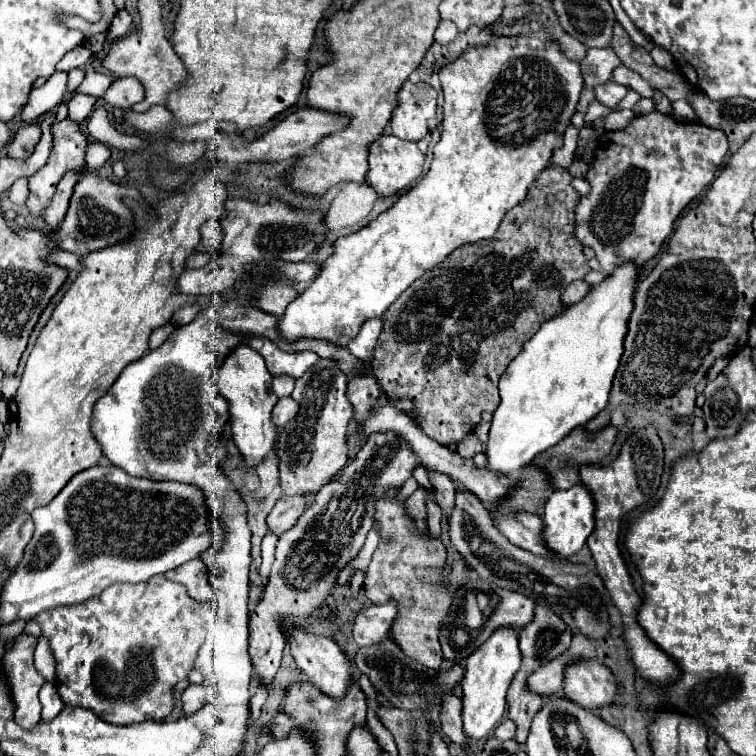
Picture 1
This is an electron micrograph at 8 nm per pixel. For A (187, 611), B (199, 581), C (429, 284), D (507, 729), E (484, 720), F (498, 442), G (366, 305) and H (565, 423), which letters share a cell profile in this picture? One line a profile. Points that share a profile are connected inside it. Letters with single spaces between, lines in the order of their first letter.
A
B
C
D
E
F H
G

